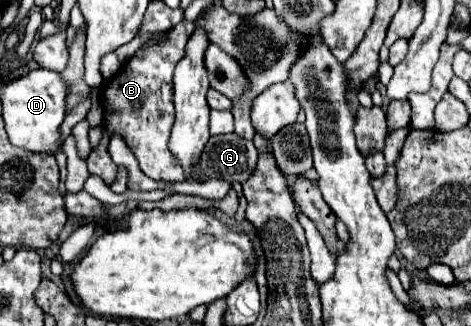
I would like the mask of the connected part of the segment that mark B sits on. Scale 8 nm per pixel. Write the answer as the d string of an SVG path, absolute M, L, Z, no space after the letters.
M180 22L178 26L170 28L166 38L162 42L152 42L150 44L150 52L140 52L140 56L132 56L128 62L122 64L120 72L102 86L100 90L100 106L104 110L104 126L102 126L102 140L100 144L90 152L86 164L88 164L88 172L94 176L100 176L104 180L104 184L112 184L116 180L118 174L118 166L116 170L112 170L112 158L108 154L108 142L114 134L118 134L128 148L132 148L132 152L136 154L138 162L140 162L140 170L156 180L156 182L180 182L184 180L182 168L172 160L172 154L168 150L168 138L170 138L170 128L174 124L174 106L172 106L172 72L174 66L180 62L180 58L184 58L184 50L186 50L186 42L188 38L194 34L196 24L194 22Z

